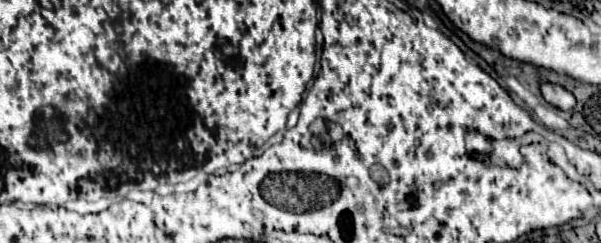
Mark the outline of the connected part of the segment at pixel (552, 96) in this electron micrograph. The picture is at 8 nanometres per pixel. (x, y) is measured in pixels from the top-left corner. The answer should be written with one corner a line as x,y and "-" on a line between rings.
543,84
541,94
551,106
555,106
559,110
571,110
577,104
575,96
569,90
565,90
563,86
559,86
559,84

